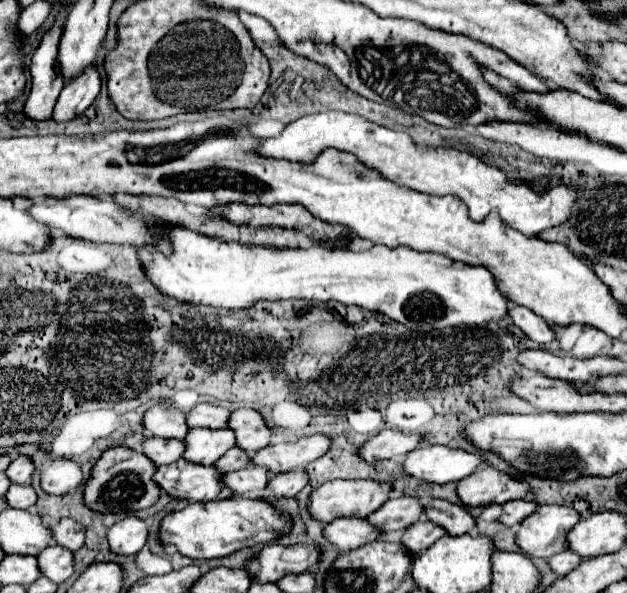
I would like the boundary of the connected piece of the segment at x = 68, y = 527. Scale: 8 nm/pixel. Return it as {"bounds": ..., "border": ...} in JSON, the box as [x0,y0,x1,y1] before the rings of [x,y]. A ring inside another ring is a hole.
{"bounds":[52,518,86,552],"border":[[[62,518],[60,524],[52,528],[52,532],[54,532],[56,544],[66,546],[66,548],[70,548],[72,552],[76,552],[76,550],[80,550],[80,548],[84,546],[86,528],[84,528],[80,522],[72,520],[72,518]]]}

